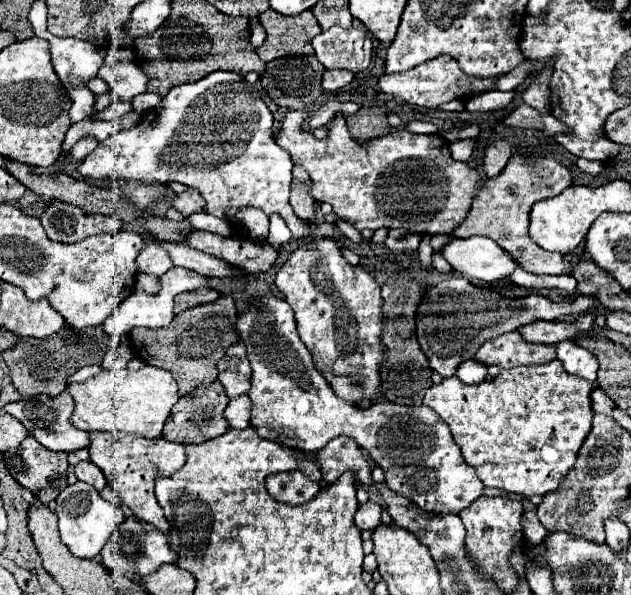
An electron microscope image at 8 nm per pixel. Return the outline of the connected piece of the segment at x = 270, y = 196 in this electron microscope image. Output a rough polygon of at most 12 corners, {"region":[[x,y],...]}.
{"region":[[253,84],[175,86],[81,162],[89,180],[175,180],[207,212],[279,212],[293,162]]}

